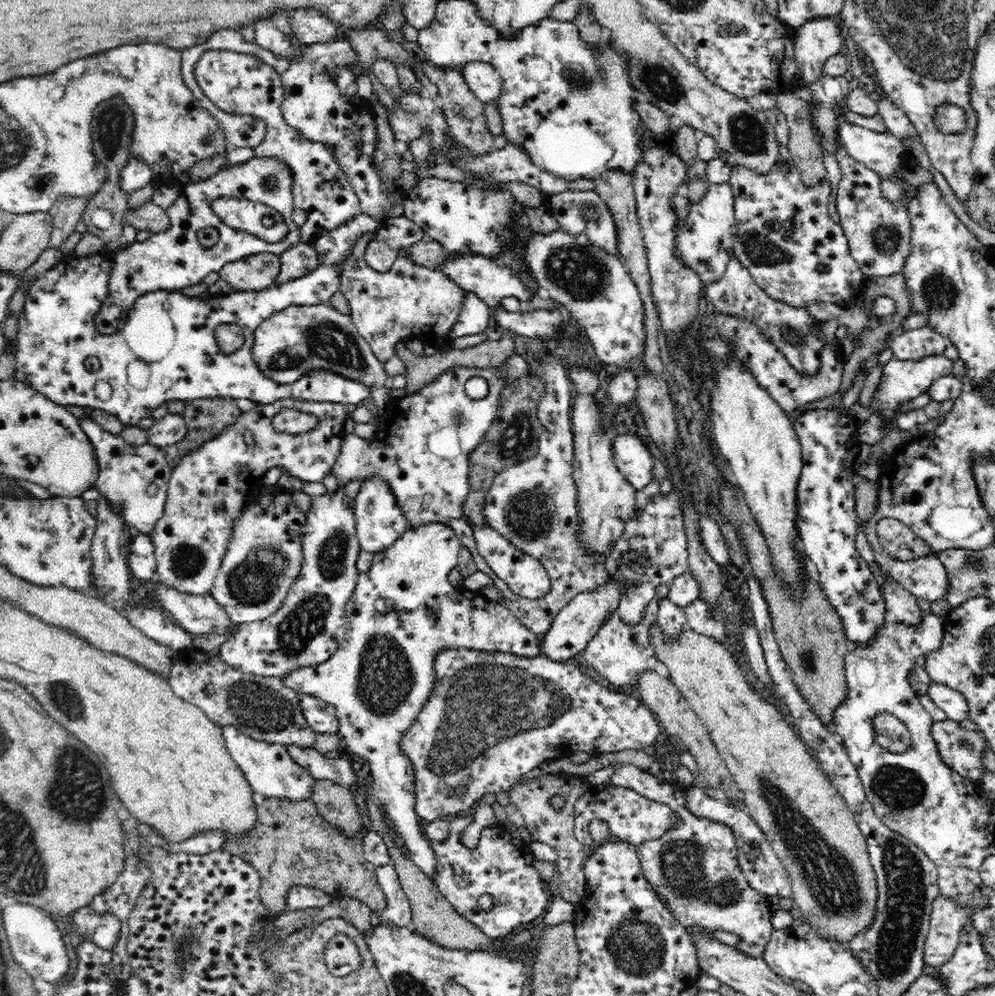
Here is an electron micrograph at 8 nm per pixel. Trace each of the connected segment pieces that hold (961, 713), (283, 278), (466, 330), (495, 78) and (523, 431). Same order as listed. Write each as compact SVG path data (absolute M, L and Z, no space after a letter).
M932 682L927 687L927 693L936 706L946 712L948 719L956 722L967 719L968 701L960 691L944 683Z
M302 242L285 250L279 256L282 266L274 285L300 278L318 268L318 264L320 264L313 245Z
M464 291L462 307L459 308L459 317L453 326L453 337L480 334L490 324L490 307L474 294L473 291Z
M473 61L460 68L465 84L483 104L496 102L502 92L502 77L490 63Z
M538 377L525 378L516 384L510 384L500 392L494 422L491 422L486 434L482 436L482 444L472 454L467 455L470 491L462 506L463 517L470 521L472 526L489 526L485 516L485 498L494 478L506 468L530 461L538 452L538 438L543 428L537 417L537 406L544 394L545 383Z

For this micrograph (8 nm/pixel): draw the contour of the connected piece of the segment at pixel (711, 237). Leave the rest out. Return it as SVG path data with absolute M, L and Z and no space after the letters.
M729 182L712 184L707 188L706 194L697 202L688 206L688 214L686 220L679 227L678 234L674 238L674 247L671 250L673 256L686 267L691 270L698 280L702 281L702 286L712 284L716 280L720 280L722 274L726 272L729 258L734 255L734 241L737 238L735 229L734 216L734 193Z

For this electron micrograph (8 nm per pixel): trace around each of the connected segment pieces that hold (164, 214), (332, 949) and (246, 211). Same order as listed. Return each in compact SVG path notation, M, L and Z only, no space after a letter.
M148 201L141 207L130 209L123 216L124 224L131 224L134 228L147 230L152 233L162 233L169 229L170 219L168 210L163 210Z
M336 934L330 938L324 955L328 971L334 977L355 975L362 965L358 946L346 934Z
M236 196L220 197L211 200L210 209L225 225L269 243L280 242L288 234L283 216L261 202Z

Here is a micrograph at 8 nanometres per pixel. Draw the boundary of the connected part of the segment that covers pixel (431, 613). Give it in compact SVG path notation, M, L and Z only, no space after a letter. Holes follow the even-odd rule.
M433 523L418 529L409 529L390 548L374 553L370 570L359 573L353 596L346 604L346 634L338 650L321 665L294 670L282 680L284 686L297 693L322 699L335 708L343 747L353 752L357 763L369 762L372 780L370 796L380 802L384 806L385 814L392 818L397 834L405 841L405 850L408 850L410 860L431 878L436 858L427 844L422 820L415 811L413 762L400 744L437 684L434 667L436 656L446 649L502 652L528 658L541 654L541 636L528 630L504 605L499 602L492 603L490 598L483 596L471 601L468 596L464 596L464 587L450 585L448 574L456 566L460 547L460 540L450 526ZM380 598L390 607L386 613L380 613L376 608L376 602Z

